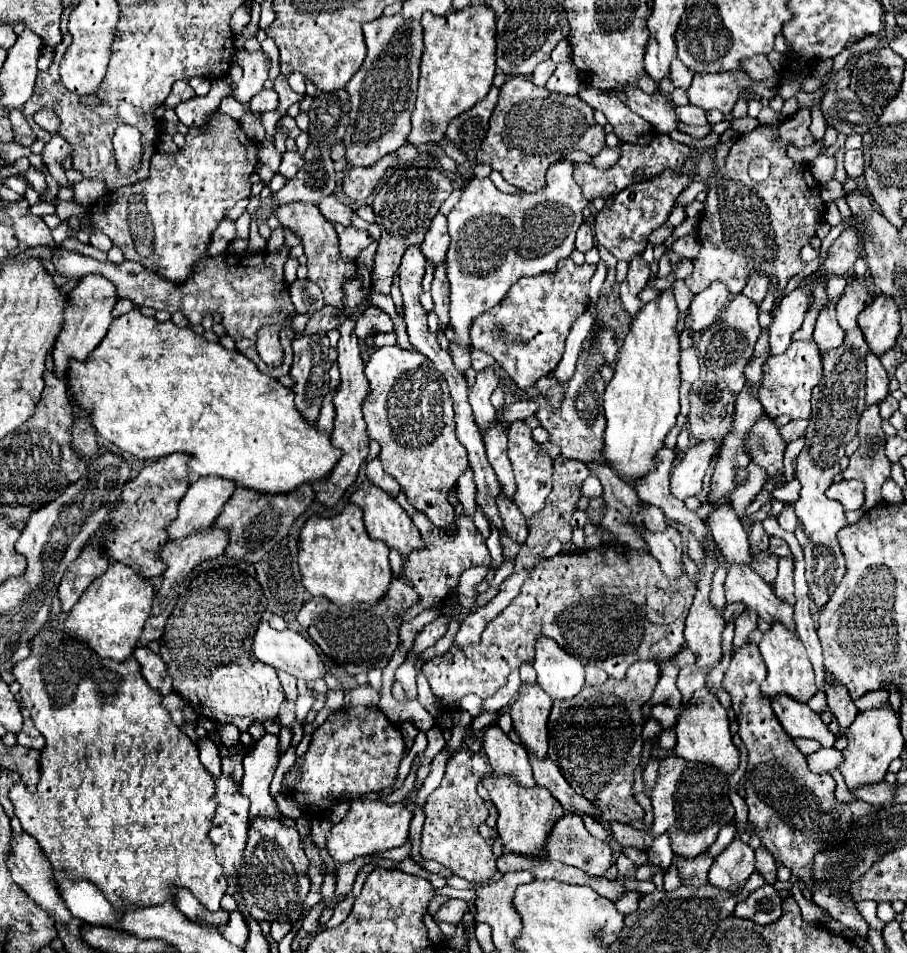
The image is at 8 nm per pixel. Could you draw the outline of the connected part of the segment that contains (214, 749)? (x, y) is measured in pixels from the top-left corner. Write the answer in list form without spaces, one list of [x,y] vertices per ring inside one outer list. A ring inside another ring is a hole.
[[[200,738],[200,740],[198,740],[198,750],[200,750],[200,762],[204,764],[204,768],[206,768],[214,778],[218,778],[218,774],[222,772],[218,746],[216,746],[210,738]]]

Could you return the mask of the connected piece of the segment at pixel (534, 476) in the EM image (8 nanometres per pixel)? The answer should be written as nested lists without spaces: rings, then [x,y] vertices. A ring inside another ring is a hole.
[[[516,420],[508,428],[508,456],[510,456],[514,478],[516,478],[514,502],[520,508],[520,512],[524,514],[526,522],[530,520],[530,516],[534,516],[534,512],[540,512],[540,508],[542,508],[542,504],[546,504],[546,496],[550,494],[550,488],[552,488],[552,458],[540,454],[540,446],[532,440],[530,432],[532,430],[522,420]]]

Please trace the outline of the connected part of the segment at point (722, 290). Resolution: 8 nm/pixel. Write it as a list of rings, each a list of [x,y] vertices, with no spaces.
[[[718,282],[710,284],[706,290],[696,294],[688,308],[688,312],[692,316],[692,330],[700,332],[700,330],[708,328],[716,320],[716,314],[726,306],[728,300],[730,300],[728,288]]]

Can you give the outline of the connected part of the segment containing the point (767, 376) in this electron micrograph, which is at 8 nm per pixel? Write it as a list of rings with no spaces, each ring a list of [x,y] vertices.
[[[792,342],[790,348],[784,354],[770,356],[764,364],[764,376],[762,376],[762,388],[758,392],[760,402],[770,418],[776,416],[790,416],[790,418],[810,418],[810,394],[812,388],[822,378],[822,360],[820,360],[820,348],[810,342]]]

